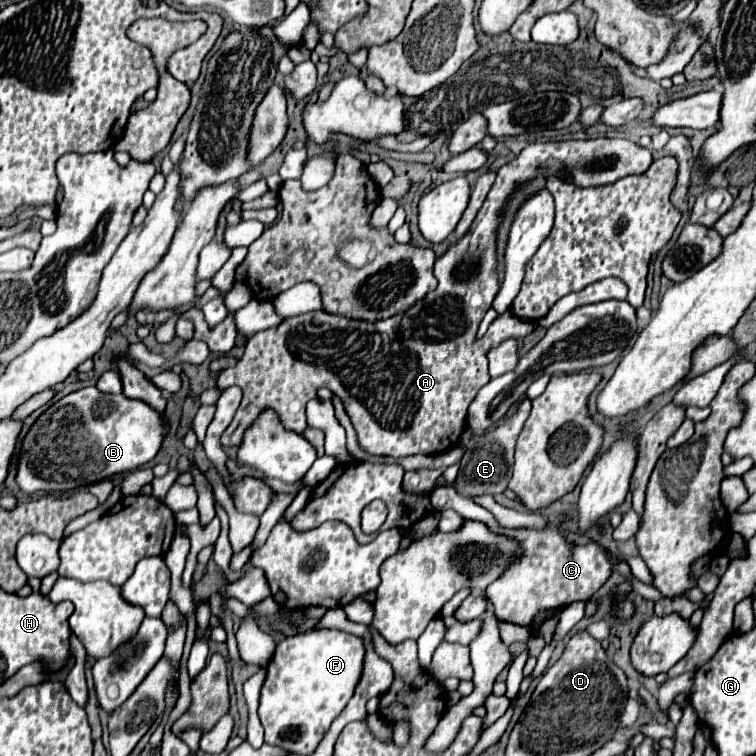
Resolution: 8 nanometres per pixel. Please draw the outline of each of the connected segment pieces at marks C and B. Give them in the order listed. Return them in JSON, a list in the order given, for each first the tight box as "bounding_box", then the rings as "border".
[{"bounding_box":[433,485,613,627],"border":[[[447,485],[445,489],[437,489],[433,493],[435,509],[445,511],[453,509],[465,519],[475,519],[485,523],[491,531],[519,543],[523,549],[521,557],[517,557],[503,573],[499,579],[495,579],[487,589],[485,597],[489,603],[495,607],[495,615],[503,623],[513,623],[521,627],[531,627],[535,617],[545,611],[545,609],[563,609],[573,601],[589,601],[593,593],[611,577],[613,573],[613,561],[609,553],[593,539],[587,545],[577,545],[569,543],[565,539],[565,523],[571,521],[571,513],[565,511],[559,515],[559,521],[547,523],[543,529],[531,529],[531,527],[519,527],[519,529],[505,529],[497,523],[497,519],[477,503],[459,497],[459,493]]]},{"bounding_box":[17,387,163,493],"border":[[[85,387],[53,403],[31,427],[19,455],[17,483],[25,493],[67,491],[93,485],[111,475],[133,471],[149,463],[161,449],[163,439],[163,415],[147,403]]]}]

